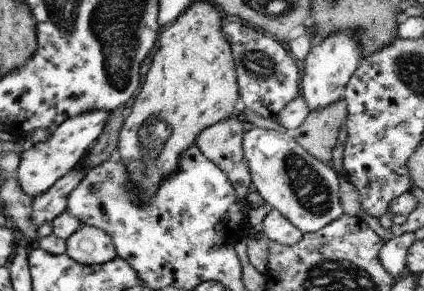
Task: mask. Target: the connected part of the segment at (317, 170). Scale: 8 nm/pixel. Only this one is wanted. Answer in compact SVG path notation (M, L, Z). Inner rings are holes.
M255 127L244 134L242 151L252 176L252 186L262 199L273 209L277 209L295 228L302 233L320 231L344 212L340 201L340 176L333 167L307 152L291 134L281 130Z

